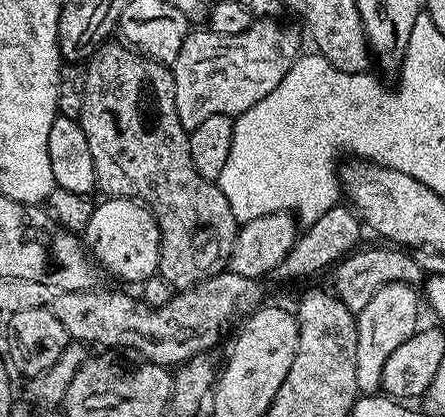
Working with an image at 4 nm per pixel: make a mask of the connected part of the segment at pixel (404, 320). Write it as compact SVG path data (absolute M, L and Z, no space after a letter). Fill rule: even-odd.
M396 281L390 285L383 286L379 291L375 291L375 295L371 295L371 303L367 303L367 307L363 307L363 311L356 314L357 319L357 350L355 351L355 383L358 390L362 394L376 394L381 389L381 380L383 379L383 367L387 364L387 359L395 352L395 347L400 347L406 341L411 339L411 335L416 333L419 328L419 322L417 322L417 293L418 290L411 285L404 285Z

